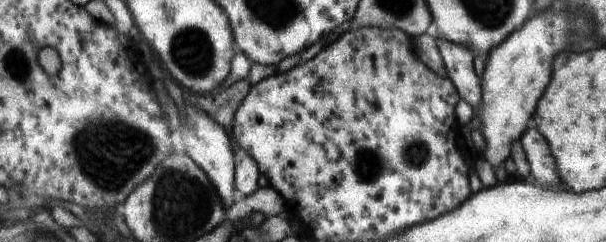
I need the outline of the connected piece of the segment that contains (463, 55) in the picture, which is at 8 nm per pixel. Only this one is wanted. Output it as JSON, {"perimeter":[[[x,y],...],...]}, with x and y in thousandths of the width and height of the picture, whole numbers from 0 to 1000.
{"perimeter":[[[719,157],[719,169],[739,322],[754,368],[759,413],[771,417],[781,459],[790,467],[794,343],[781,273],[781,211],[754,178],[738,178],[738,161]]]}

